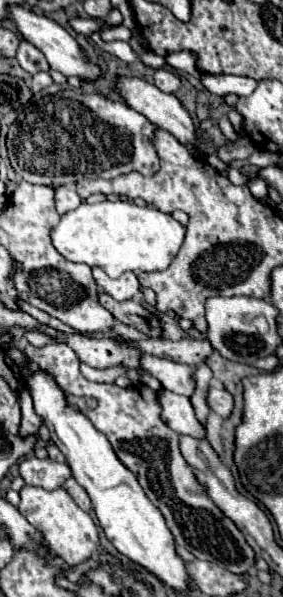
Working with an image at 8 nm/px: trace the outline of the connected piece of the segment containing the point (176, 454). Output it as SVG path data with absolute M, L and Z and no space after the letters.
M27 344L25 354L33 358L39 368L49 370L67 394L97 398L97 408L87 412L89 420L109 438L119 460L137 476L145 494L161 510L167 526L175 536L177 546L187 548L199 560L213 562L235 574L245 574L253 568L253 548L245 542L235 522L227 518L205 494L201 482L193 474L193 468L181 456L179 434L169 430L169 426L165 426L165 422L161 420L161 404L155 390L149 390L145 384L121 388L117 384L99 384L85 380L79 372L79 358L67 344L49 344L43 348Z

